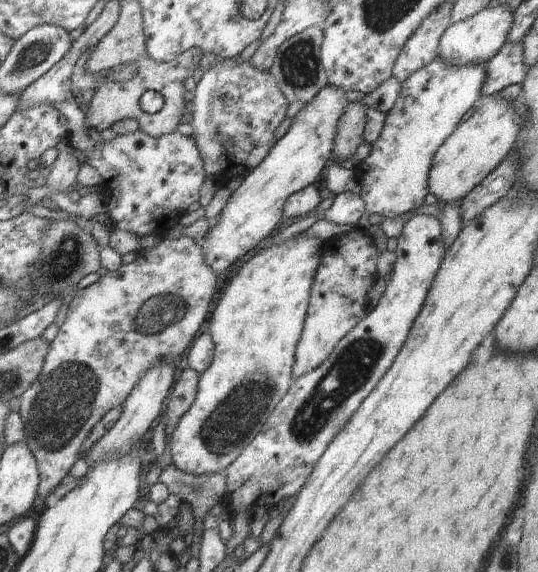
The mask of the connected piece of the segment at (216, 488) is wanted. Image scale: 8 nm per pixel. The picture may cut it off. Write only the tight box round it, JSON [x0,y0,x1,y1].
[159,463,226,520]

